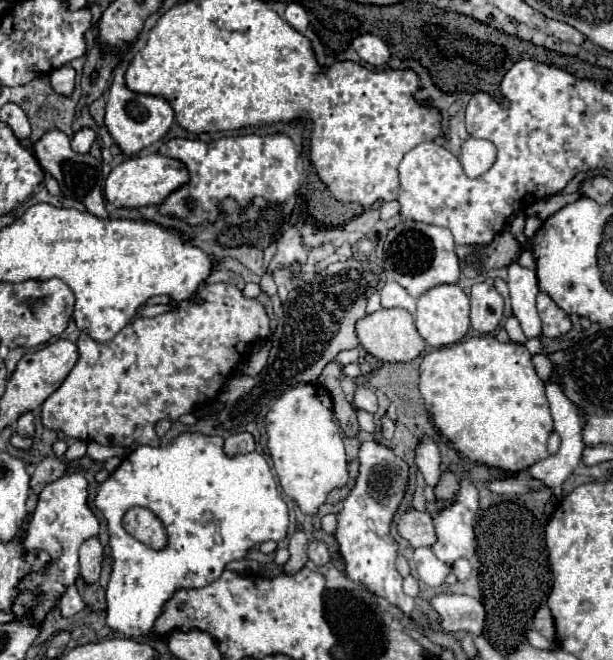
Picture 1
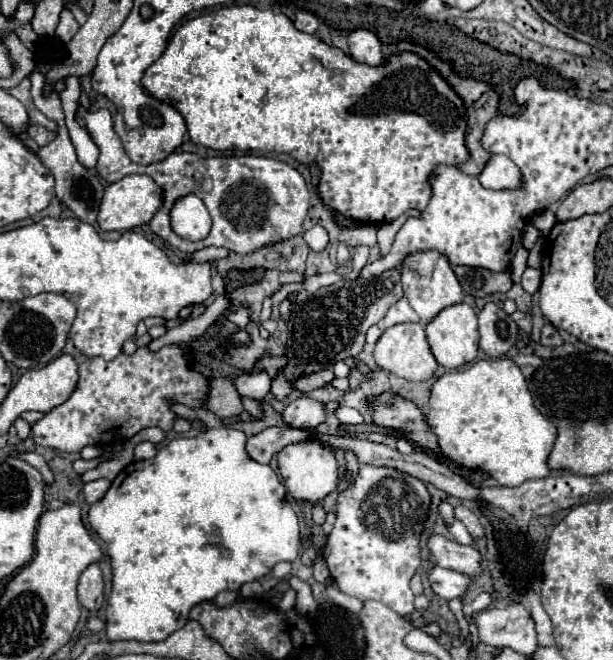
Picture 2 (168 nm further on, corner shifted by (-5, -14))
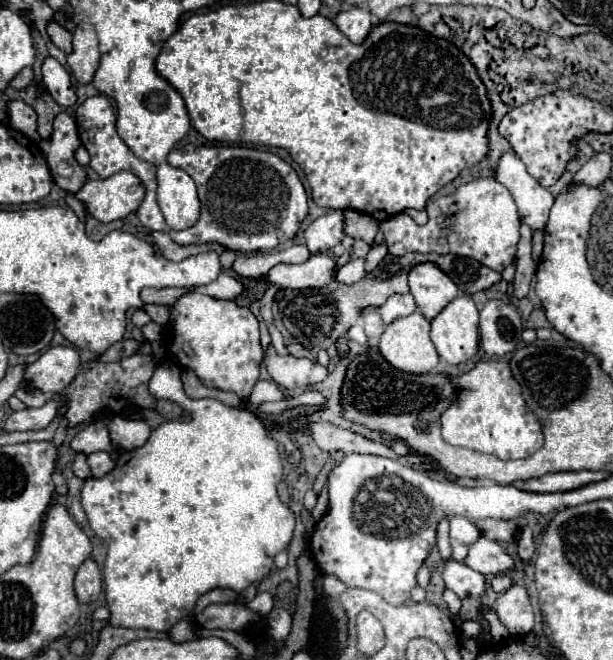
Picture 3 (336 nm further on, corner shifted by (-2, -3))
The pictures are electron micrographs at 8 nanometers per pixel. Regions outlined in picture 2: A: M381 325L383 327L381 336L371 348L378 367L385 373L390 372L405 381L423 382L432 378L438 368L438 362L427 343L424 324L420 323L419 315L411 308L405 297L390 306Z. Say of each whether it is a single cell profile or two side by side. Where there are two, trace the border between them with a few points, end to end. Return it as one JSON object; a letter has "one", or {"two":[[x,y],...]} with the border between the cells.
{"A":{"two":[[419,323],[402,322],[383,328]]}}

